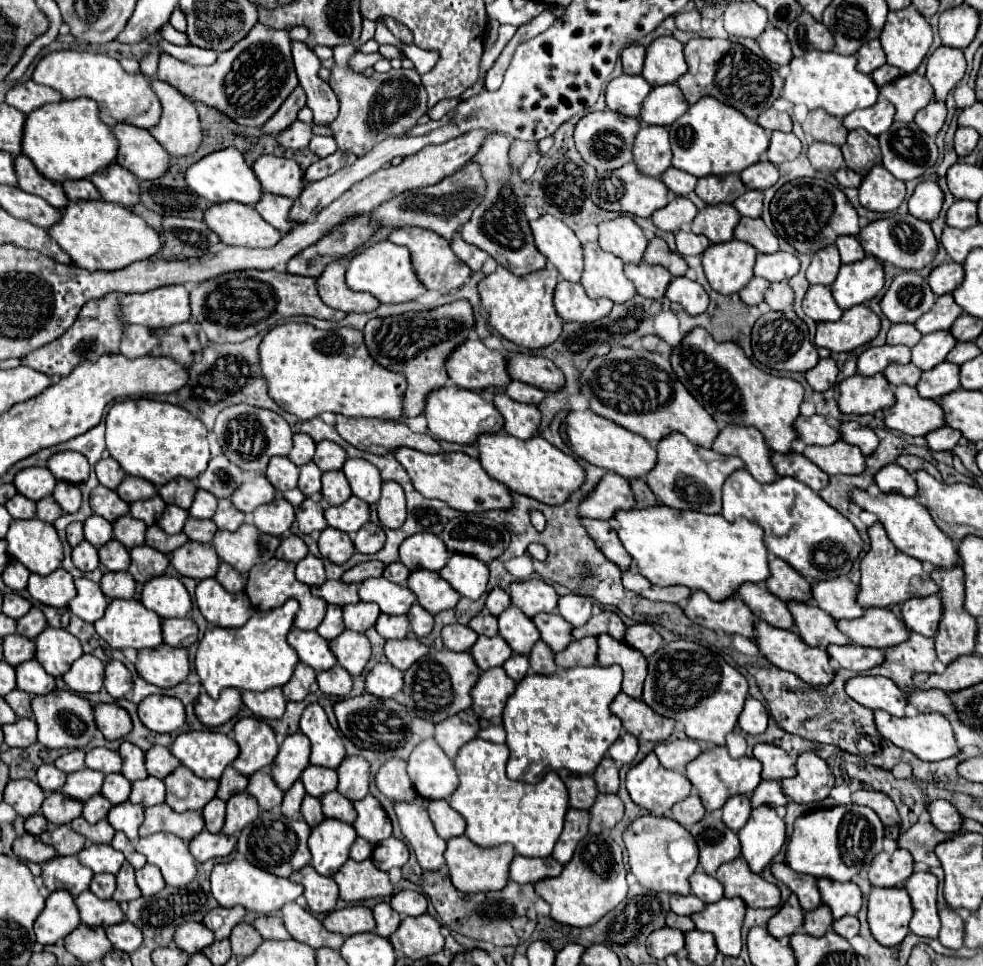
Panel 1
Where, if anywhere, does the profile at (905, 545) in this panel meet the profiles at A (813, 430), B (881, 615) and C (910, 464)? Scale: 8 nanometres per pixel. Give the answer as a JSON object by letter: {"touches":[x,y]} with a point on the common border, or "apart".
{"A":"apart","B":"apart","C":"apart"}

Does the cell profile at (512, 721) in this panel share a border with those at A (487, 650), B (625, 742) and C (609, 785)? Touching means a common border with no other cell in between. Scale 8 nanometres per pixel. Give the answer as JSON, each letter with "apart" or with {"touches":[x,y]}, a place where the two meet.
{"A":"apart","B":{"touches":[613,742]},"C":{"touches":[599,763]}}

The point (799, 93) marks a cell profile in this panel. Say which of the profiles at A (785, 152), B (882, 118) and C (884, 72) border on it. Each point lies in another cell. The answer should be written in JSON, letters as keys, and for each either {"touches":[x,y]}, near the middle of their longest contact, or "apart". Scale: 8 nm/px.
{"A":"apart","B":{"touches":[861,109]},"C":{"touches":[874,82]}}

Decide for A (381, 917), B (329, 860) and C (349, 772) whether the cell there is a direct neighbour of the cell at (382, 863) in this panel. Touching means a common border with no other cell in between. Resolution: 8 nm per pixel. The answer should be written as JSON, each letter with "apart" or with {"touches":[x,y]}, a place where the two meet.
{"A":"apart","B":"apart","C":"apart"}

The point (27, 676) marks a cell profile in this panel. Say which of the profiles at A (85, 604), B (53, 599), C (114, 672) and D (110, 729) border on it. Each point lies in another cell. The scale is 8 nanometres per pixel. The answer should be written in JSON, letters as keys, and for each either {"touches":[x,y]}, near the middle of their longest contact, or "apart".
{"A":"apart","B":"apart","C":"apart","D":"apart"}

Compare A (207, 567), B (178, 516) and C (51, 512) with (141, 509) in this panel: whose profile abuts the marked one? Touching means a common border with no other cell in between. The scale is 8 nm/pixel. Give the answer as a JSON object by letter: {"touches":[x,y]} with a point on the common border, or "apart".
{"A":"apart","B":{"touches":[162,514]},"C":"apart"}

